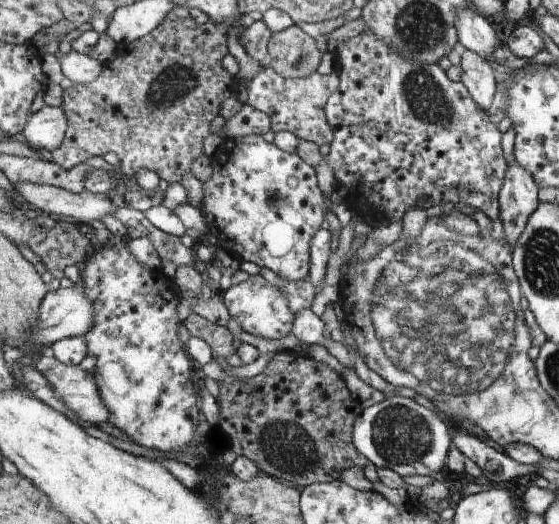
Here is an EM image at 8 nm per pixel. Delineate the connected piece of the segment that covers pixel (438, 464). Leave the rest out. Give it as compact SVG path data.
M390 395L388 399L366 408L354 426L354 443L377 468L390 468L402 477L406 475L430 475L440 471L445 473L448 454L453 446L454 429L451 423L441 414L430 411L413 399Z

